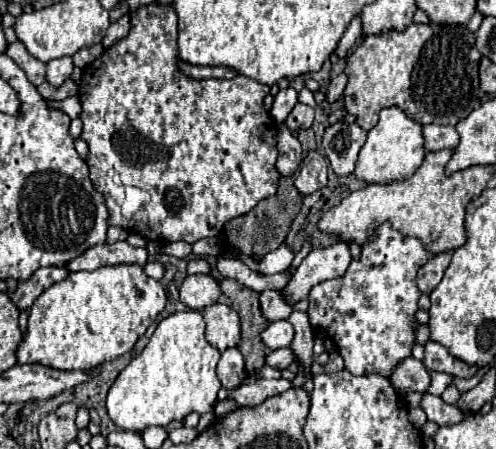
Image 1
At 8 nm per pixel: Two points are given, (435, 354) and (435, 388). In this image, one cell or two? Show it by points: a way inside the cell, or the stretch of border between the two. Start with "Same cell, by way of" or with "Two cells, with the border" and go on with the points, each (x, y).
Two cells, with the border (430, 371), (443, 372), (447, 375), (452, 375), (454, 377)

